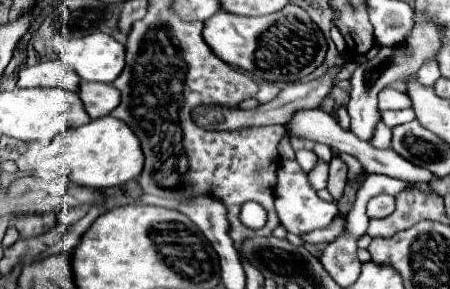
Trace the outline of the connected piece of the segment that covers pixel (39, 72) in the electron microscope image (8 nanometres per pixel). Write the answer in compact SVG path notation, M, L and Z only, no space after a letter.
M49 60L35 66L27 66L19 72L19 88L37 88L37 86L59 86L65 90L77 90L79 76L61 60Z

